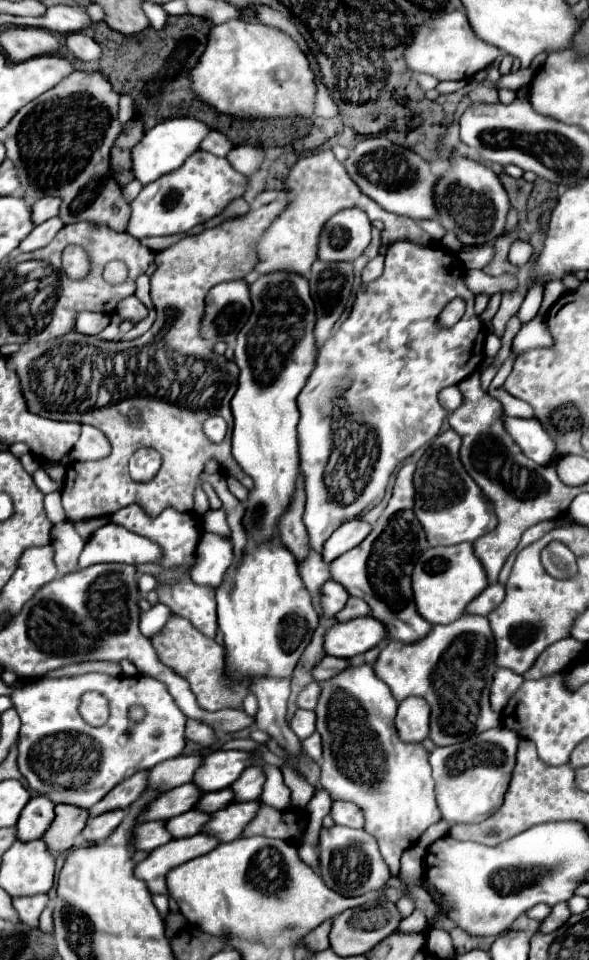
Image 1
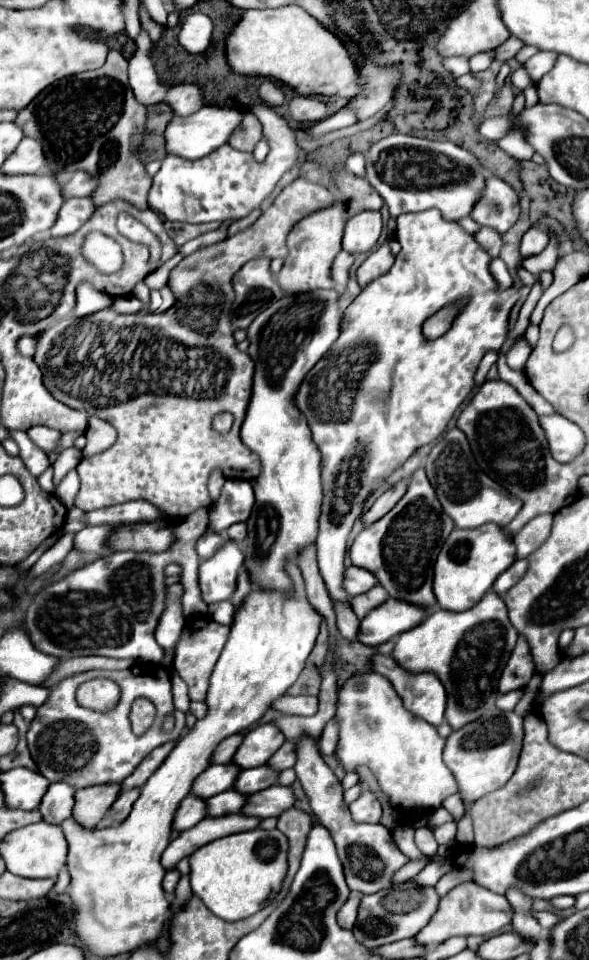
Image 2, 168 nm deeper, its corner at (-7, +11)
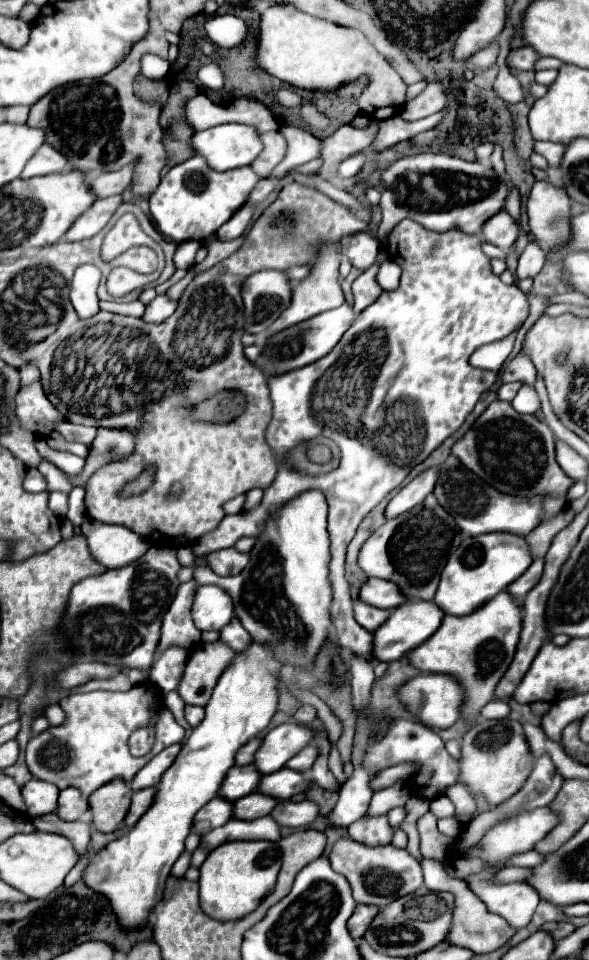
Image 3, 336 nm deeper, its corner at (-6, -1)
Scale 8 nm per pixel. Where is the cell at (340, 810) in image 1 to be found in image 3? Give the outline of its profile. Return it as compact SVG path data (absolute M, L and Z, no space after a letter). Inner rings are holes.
M387 816L361 818L349 826L349 834L355 842L367 846L383 846L393 840L393 828L389 826Z

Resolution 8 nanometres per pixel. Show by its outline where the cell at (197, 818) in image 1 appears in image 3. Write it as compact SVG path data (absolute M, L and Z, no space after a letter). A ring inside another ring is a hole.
M253 792L235 802L233 816L239 820L255 820L255 818L267 816L277 804L279 800L275 800L273 796L267 796L263 792Z

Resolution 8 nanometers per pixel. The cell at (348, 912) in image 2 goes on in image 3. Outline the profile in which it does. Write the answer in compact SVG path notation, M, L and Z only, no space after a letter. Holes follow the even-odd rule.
M359 904L355 908L355 912L347 924L347 928L355 940L359 940L363 936L363 932L367 932L367 924L371 924L371 918L375 918L375 912L379 912L379 908L371 908L367 904Z

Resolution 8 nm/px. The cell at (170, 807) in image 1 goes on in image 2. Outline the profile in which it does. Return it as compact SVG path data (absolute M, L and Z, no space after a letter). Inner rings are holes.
M210 764L198 778L196 778L196 784L192 784L192 796L204 796L204 798L210 798L210 796L216 796L224 790L230 790L236 776L238 776L240 768L234 766L234 764Z

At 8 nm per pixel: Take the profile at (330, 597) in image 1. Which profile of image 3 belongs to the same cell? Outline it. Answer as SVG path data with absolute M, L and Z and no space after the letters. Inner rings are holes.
M369 578L361 592L359 598L371 606L377 608L397 608L401 606L403 600L403 592L399 592L399 588L395 588L395 584L391 584L391 580L381 580L381 578Z

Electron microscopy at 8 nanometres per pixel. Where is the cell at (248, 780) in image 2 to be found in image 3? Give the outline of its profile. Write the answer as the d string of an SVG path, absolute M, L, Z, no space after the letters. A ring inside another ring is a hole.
M281 768L273 774L263 776L259 784L259 792L265 792L267 796L275 796L277 800L289 800L291 796L299 792L307 792L313 786L309 774L295 772L291 768Z

